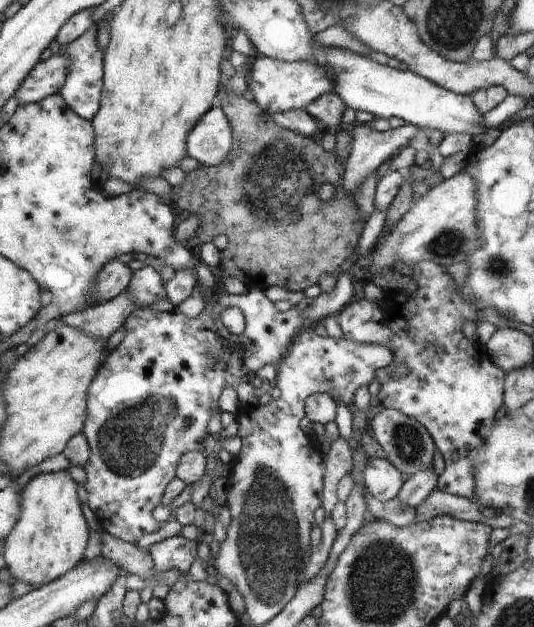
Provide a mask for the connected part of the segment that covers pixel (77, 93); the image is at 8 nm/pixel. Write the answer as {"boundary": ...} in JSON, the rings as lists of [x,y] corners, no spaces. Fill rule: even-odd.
{"boundary":[[[95,24],[84,36],[81,36],[76,42],[65,47],[65,51],[69,52],[71,56],[71,74],[69,79],[66,80],[66,86],[64,86],[63,91],[58,92],[80,116],[88,120],[94,120],[98,116],[103,103],[105,57],[99,45],[99,34],[100,28]]]}

